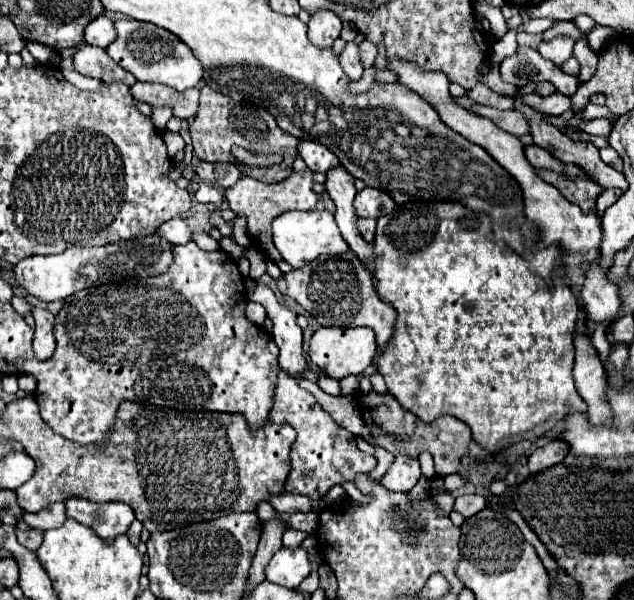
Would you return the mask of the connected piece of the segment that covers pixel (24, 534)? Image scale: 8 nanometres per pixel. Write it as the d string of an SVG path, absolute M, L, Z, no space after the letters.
M18 529L16 533L18 533L20 543L24 543L24 547L28 547L28 549L32 549L32 551L36 551L36 549L42 545L44 533L38 531L38 529L28 529L28 531L20 531L20 529Z

